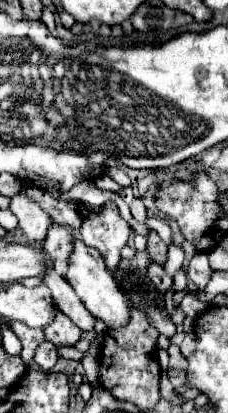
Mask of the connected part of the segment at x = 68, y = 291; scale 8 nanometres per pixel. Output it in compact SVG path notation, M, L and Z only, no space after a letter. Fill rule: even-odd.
M51 272L51 274L47 274L47 276L43 278L43 282L51 288L59 310L61 310L73 324L77 324L83 332L89 332L89 330L95 328L95 318L93 318L93 314L85 308L85 304L79 300L79 296L75 294L75 290L71 288L71 284L69 284L63 276Z

